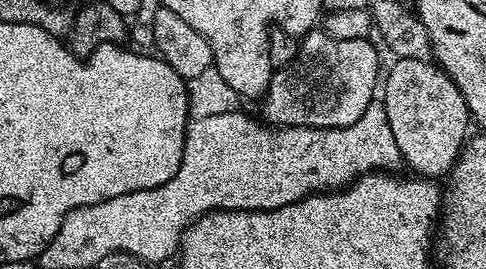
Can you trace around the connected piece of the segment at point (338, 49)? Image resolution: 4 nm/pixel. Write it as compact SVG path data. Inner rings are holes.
M323 29L310 31L299 43L303 57L288 67L274 70L273 80L259 103L260 118L273 129L355 125L367 105L374 102L373 90L379 87L377 70L381 59L369 42L368 38L332 39Z

